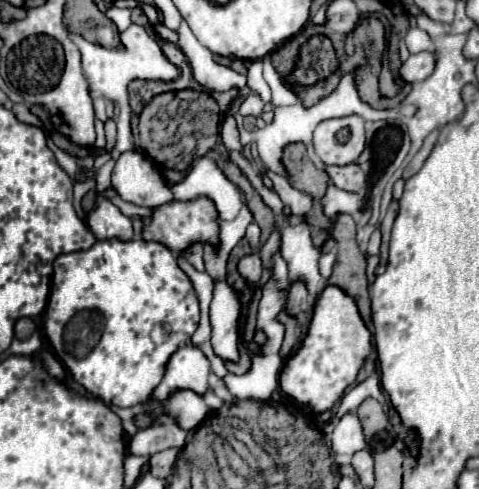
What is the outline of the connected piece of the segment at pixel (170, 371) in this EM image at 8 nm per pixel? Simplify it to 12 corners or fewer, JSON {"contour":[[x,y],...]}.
{"contour":[[193,344],[167,364],[153,400],[209,390],[209,360]]}

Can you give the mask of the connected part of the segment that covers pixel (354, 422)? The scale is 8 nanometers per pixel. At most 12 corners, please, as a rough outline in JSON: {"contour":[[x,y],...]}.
{"contour":[[347,412],[331,434],[331,450],[353,456],[367,442],[361,420]]}

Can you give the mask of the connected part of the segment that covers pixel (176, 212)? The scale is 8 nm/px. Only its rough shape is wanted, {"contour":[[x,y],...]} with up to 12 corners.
{"contour":[[173,200],[153,210],[143,230],[181,252],[191,242],[217,242],[211,200]]}

